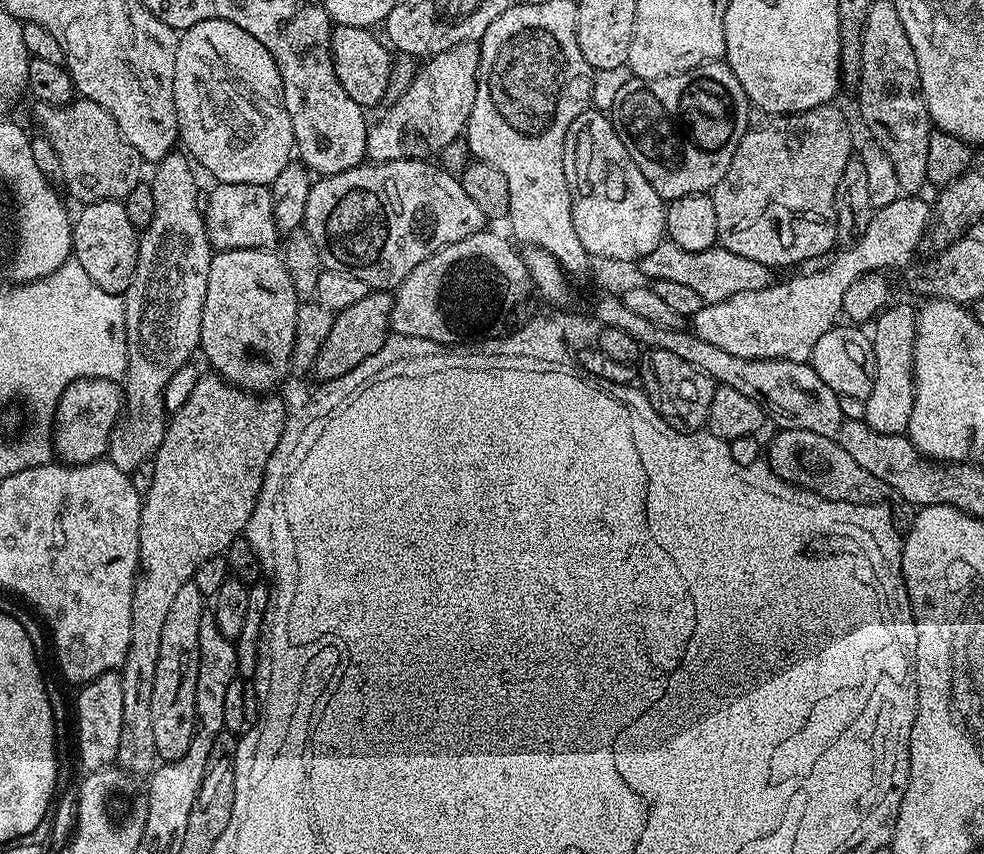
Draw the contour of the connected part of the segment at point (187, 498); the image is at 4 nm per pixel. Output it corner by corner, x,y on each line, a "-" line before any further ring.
215,374
197,375
194,390
190,390
190,398
182,402
180,408
175,409
171,415
170,423
165,427
164,437
160,443
160,449
156,451
154,459
151,461
152,481
148,484
148,492
143,493
142,503
140,505
140,567
138,579
136,581
136,590
132,597
132,613
130,614
130,650
126,650
124,667
119,669
122,678
122,738
118,742
118,754
115,763
124,771
133,774
151,773
157,767
158,757
156,747
154,746
154,725
150,715
150,701
154,698
154,673
158,670
158,650
162,647
162,625
166,622
166,613
170,611
170,605
174,602
178,590
186,586
195,577
198,566
210,558
227,553
231,544
237,543
241,539
242,533
247,529
250,518
256,509
256,501
260,499
260,487
264,481
264,471
266,462
274,454
274,446
278,446
278,438
282,438
286,411
282,401
274,398
275,396
266,394
258,397
255,392
245,392
242,388
236,388

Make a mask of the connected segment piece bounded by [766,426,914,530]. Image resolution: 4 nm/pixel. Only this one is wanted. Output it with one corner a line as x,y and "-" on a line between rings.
787,426
766,444
766,461
775,475
780,476
788,484
799,488
811,489
826,499
844,501
851,506
859,504
880,504
891,513
891,523
897,529
907,530
912,527
914,506
906,502
882,478
874,478
870,470
862,470
838,442
830,442
830,438
822,438
822,434
814,434
814,430
802,430

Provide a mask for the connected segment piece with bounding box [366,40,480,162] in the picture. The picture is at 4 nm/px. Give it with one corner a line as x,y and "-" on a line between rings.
477,41
458,42
450,50
440,52
427,61
428,64
408,84
408,89
389,106
388,113
368,129
366,156
372,162
390,160
422,160
432,158
435,152
448,148
456,139
461,139
467,129
472,107
476,104
476,82
480,74
480,46

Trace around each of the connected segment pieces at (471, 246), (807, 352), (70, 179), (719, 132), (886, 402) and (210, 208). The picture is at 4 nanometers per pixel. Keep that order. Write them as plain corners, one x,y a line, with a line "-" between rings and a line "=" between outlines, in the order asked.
481,230
448,244
410,270
392,297
391,331
395,335
418,338
422,342
433,340
436,344
479,341
492,332
490,323
446,320
454,320
464,311
481,310
481,318
492,322
499,316
510,315
527,298
528,292
530,296
528,270
517,245
507,235
488,231
=
901,196
888,206
875,209
862,238
837,249
822,270
707,304
692,317
692,331
703,341
738,357
805,363
811,359
818,338
835,327
836,318
841,315
844,295
851,284
869,272
889,270
904,263
918,244
923,243
931,220
930,202
928,204
922,196
=
73,99
70,106
48,106
43,109
46,135
61,159
62,184
79,202
119,200
142,183
142,161
138,150
126,142
118,122
98,102
=
709,62
673,76
630,79
618,93
614,123
616,133
622,138
626,150
630,150
630,158
634,158
646,182
654,186
661,200
671,202
690,194
711,193
717,182
730,170
730,162
750,127
749,107
742,82
738,82
727,63
=
904,304
885,307
875,317
876,329
871,329
872,349
876,359
874,386
868,399
864,401
866,414
863,421
882,434
899,436
907,433
910,412
914,410
914,390
916,379
912,373
914,366
914,342
916,341
915,311
911,312
=
221,184
209,194
203,205
204,225
213,249
275,249
278,229
272,213
272,189
266,184

